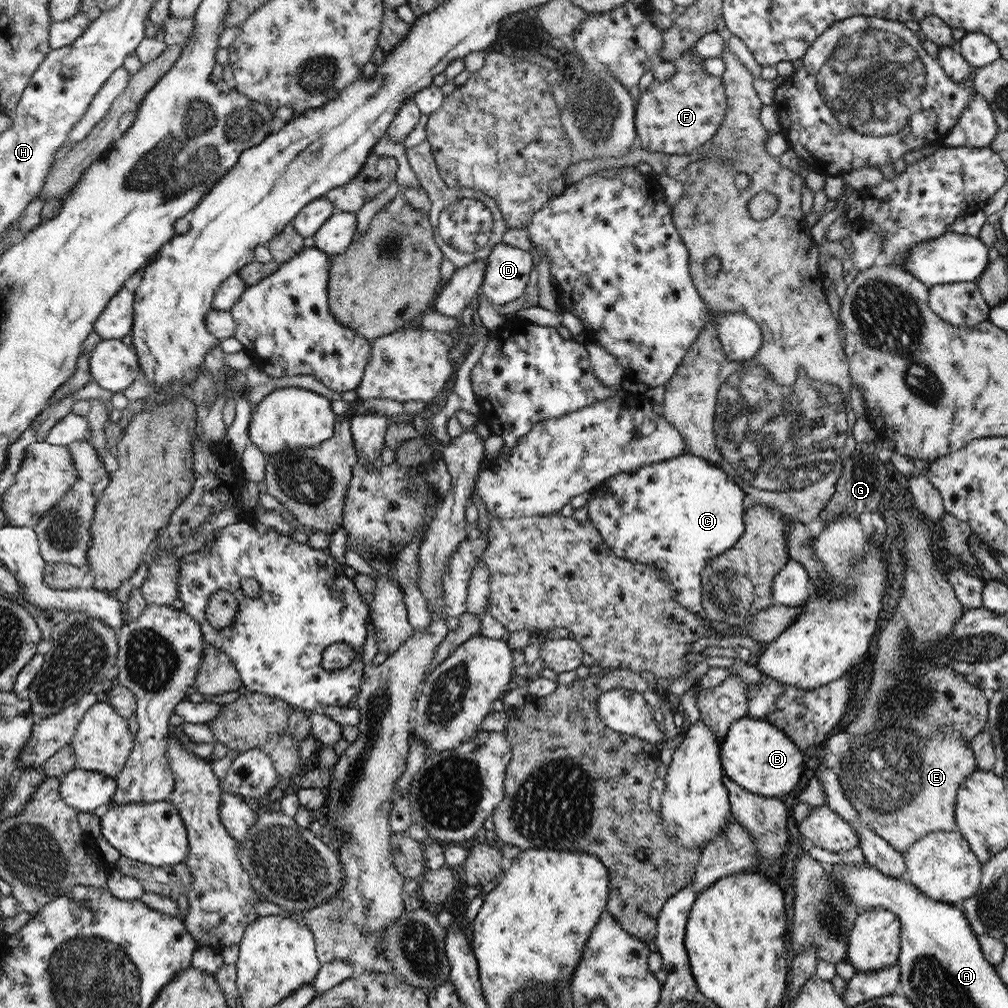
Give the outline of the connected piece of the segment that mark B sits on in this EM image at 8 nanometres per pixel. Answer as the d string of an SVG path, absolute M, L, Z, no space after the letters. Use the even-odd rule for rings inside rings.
M747 714L731 724L720 747L724 774L748 792L765 797L781 797L792 792L802 776L804 758L796 745L770 721Z

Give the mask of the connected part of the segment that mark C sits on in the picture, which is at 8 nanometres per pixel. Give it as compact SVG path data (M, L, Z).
M690 453L676 457L676 459L660 461L660 463L650 464L645 467L640 467L638 470L631 473L620 473L616 476L611 476L604 480L598 488L598 497L587 500L587 509L591 523L601 532L605 543L613 548L616 556L622 560L636 562L638 564L648 564L654 568L660 569L665 574L667 585L673 590L675 599L686 608L689 608L695 613L703 610L703 585L701 571L711 559L716 559L718 555L724 555L724 552L730 551L735 543L738 543L744 534L744 492L730 480L730 474L726 471L722 472L720 467L710 466L702 457L694 456Z

